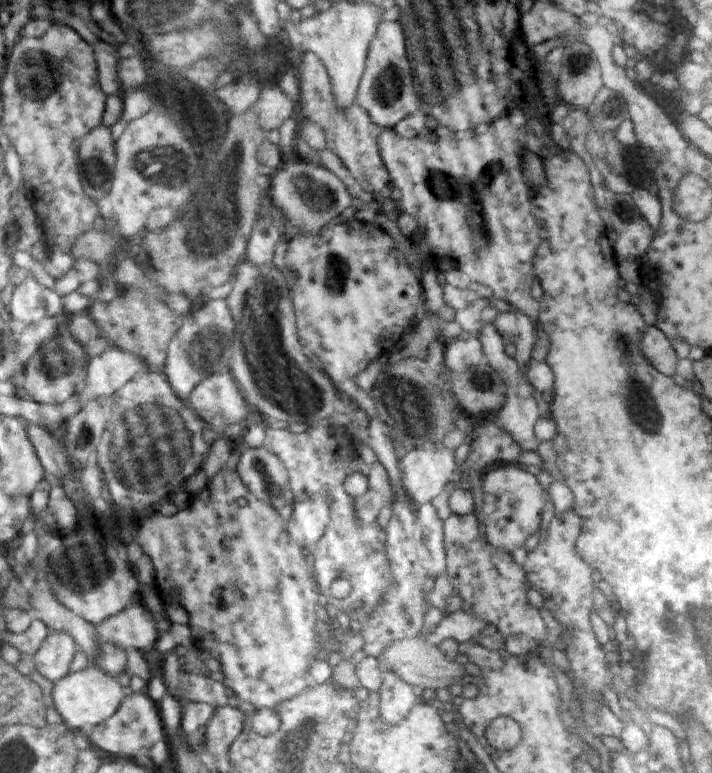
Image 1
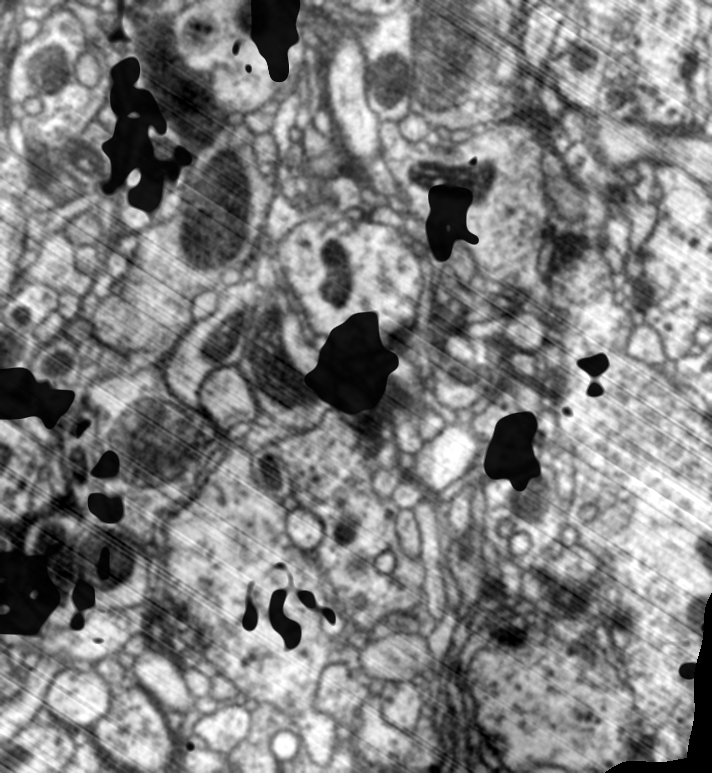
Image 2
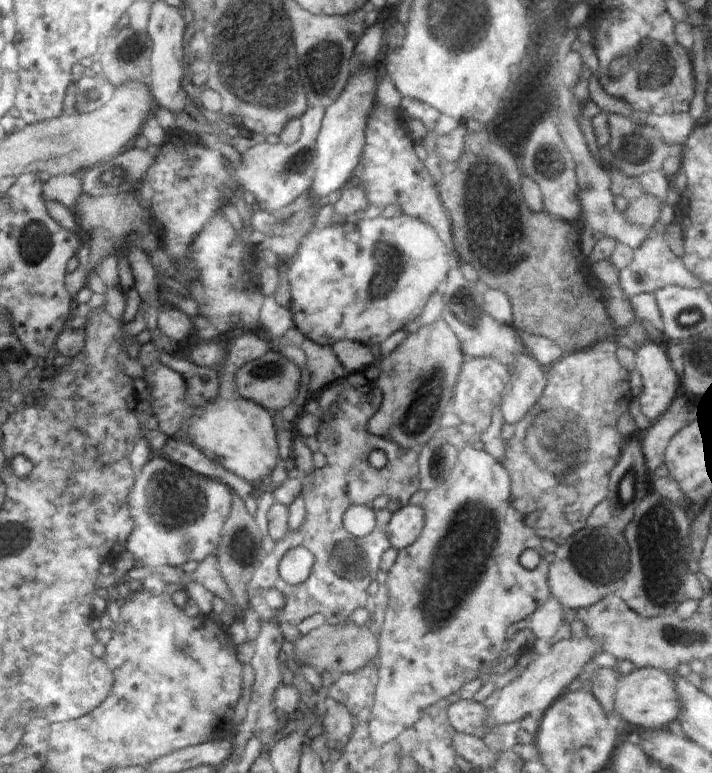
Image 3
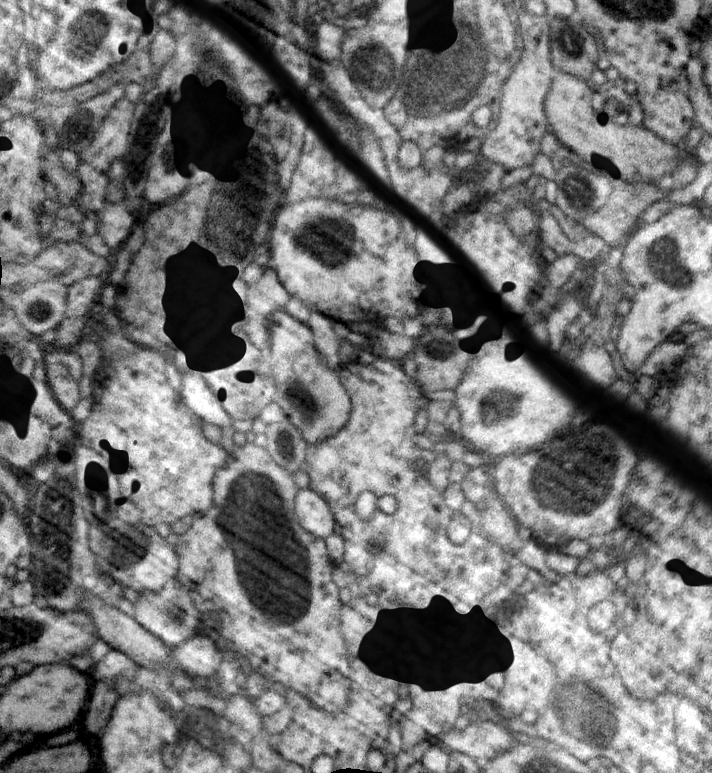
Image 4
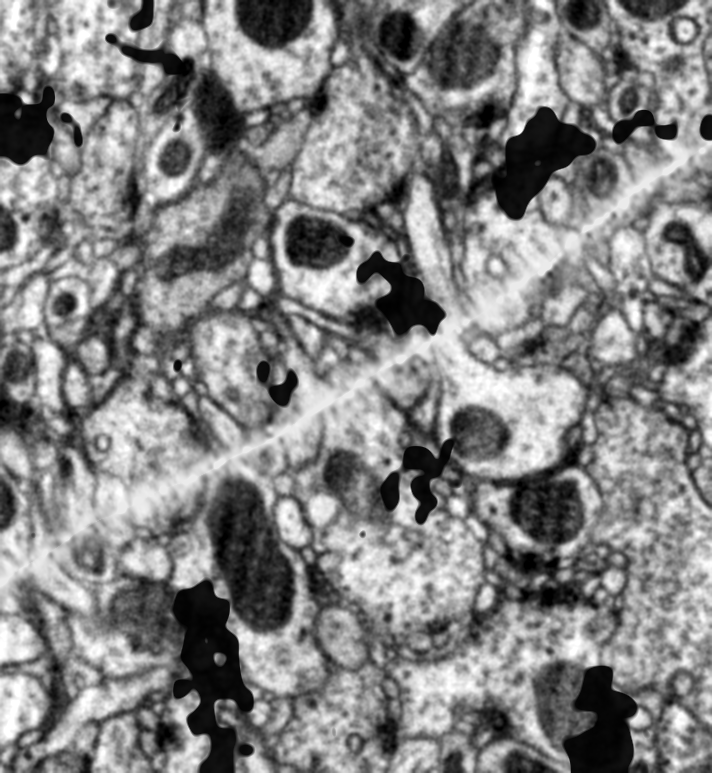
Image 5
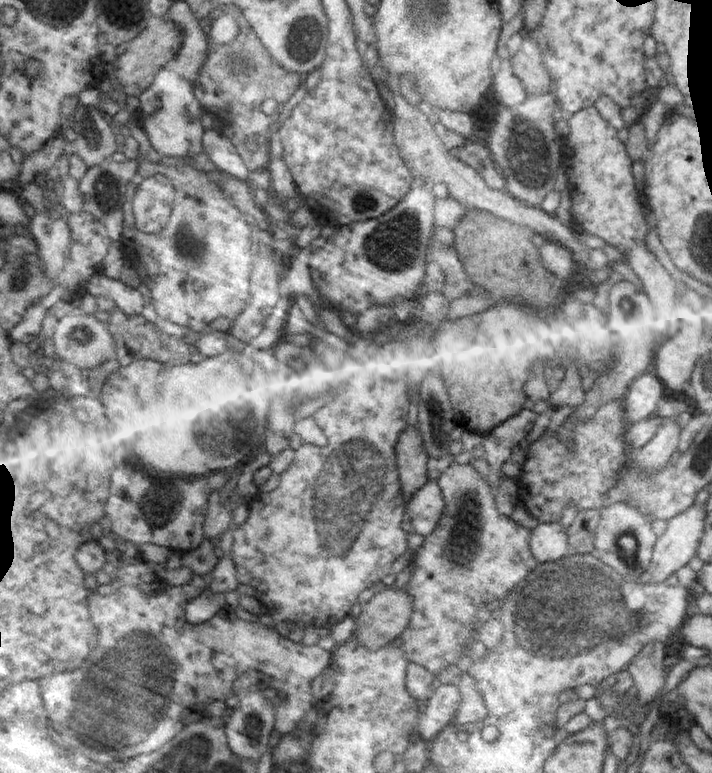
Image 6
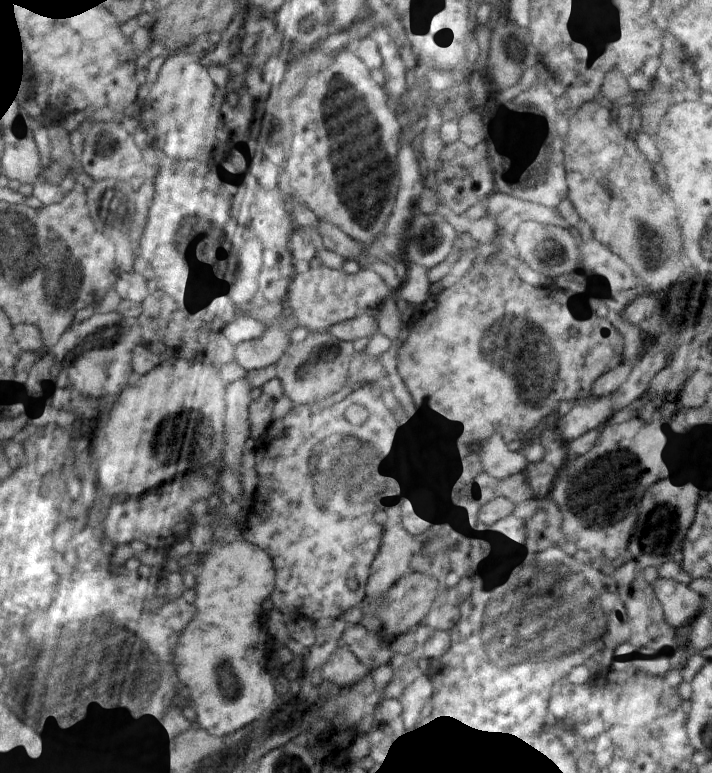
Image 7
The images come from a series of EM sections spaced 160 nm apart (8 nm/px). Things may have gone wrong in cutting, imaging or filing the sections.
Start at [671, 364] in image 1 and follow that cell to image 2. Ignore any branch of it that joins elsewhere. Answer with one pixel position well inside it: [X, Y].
[643, 343]

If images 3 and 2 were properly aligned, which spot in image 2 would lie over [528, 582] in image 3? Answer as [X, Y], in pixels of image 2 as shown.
[183, 582]

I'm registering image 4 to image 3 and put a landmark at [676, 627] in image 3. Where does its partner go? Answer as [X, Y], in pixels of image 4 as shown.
[38, 624]

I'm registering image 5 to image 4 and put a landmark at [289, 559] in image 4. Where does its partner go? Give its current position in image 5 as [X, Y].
[272, 574]

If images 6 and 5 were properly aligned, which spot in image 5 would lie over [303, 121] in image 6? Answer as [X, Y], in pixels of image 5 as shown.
[405, 112]

